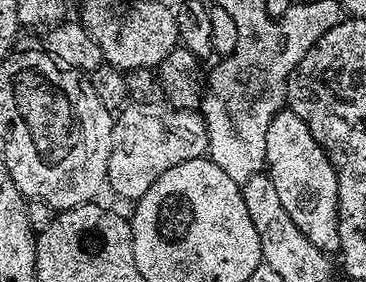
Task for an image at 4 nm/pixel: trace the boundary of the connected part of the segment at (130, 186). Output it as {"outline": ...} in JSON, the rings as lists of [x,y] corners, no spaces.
{"outline":[[[129,102],[118,111],[113,118],[111,131],[111,157],[107,157],[107,173],[105,174],[109,189],[113,189],[119,196],[136,201],[141,199],[158,180],[159,176],[182,164],[183,161],[202,158],[209,150],[209,138],[206,133],[204,116],[192,108],[167,109],[153,108],[152,102],[135,103]]]}

